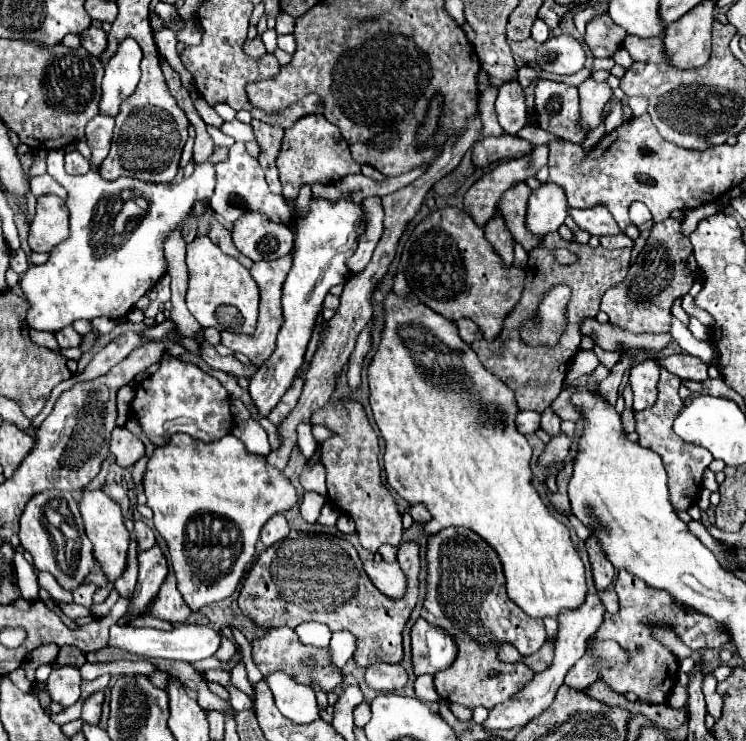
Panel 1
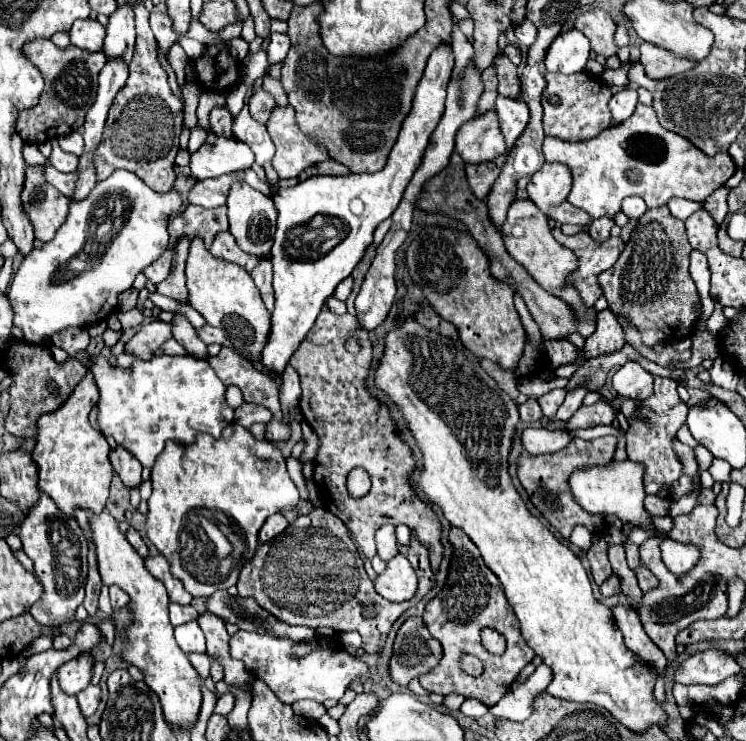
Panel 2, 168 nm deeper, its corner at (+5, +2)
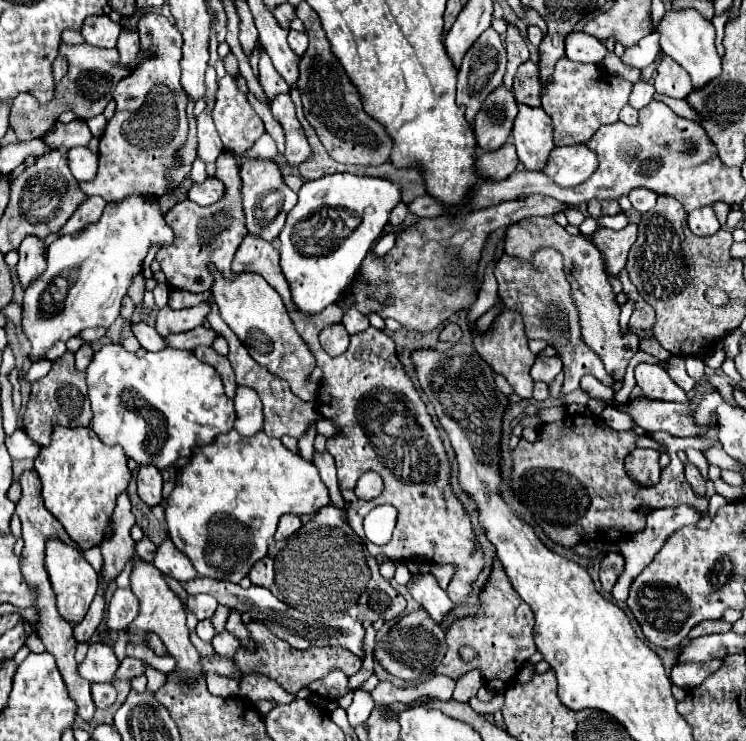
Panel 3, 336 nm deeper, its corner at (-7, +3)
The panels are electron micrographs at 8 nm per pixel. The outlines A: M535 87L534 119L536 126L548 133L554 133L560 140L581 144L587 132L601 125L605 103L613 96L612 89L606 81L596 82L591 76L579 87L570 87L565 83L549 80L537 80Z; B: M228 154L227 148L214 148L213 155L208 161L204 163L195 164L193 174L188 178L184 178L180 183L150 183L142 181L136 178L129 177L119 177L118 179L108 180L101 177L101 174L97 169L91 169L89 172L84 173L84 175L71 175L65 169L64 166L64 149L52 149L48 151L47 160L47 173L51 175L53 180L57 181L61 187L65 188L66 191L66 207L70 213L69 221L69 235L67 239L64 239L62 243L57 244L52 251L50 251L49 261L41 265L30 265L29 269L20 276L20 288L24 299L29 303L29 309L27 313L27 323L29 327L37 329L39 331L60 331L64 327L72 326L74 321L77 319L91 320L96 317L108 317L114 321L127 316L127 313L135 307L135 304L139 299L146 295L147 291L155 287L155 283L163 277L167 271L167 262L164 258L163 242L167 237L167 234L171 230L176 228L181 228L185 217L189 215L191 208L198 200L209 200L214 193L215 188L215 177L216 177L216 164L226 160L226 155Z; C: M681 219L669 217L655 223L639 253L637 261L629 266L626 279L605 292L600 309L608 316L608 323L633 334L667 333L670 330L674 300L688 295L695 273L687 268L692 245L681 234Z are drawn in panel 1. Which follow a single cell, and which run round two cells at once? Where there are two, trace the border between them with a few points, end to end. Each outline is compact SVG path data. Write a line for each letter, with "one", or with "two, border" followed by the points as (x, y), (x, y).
A: two, border (578, 88), (579, 123), (587, 131)
B: one
C: one

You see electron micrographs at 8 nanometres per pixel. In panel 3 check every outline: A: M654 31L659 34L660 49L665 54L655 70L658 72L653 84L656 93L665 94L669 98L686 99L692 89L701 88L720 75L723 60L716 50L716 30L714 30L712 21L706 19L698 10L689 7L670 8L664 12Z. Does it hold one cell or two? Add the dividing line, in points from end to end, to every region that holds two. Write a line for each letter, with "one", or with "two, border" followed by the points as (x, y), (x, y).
A: two, border (665, 55), (669, 55), (688, 73), (693, 88)

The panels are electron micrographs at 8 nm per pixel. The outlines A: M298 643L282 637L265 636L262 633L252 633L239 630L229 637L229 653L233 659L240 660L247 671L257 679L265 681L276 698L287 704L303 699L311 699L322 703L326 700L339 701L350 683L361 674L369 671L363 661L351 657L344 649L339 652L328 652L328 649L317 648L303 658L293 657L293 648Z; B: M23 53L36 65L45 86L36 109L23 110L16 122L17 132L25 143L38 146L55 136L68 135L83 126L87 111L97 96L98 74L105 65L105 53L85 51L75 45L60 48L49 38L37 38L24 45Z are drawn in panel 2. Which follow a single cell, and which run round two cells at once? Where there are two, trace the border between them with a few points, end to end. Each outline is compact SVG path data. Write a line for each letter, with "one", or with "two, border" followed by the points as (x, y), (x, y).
A: one
B: one

